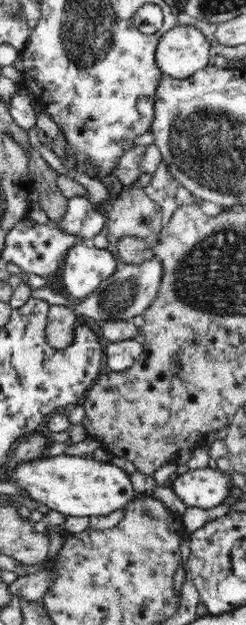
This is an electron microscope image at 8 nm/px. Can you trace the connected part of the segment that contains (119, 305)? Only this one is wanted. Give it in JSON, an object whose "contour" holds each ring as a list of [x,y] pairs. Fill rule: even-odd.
{"contour":[[[156,255],[141,264],[127,264],[121,263],[117,270],[106,278],[97,289],[95,289],[89,296],[86,296],[83,301],[67,300],[61,293],[56,292],[51,285],[41,289],[34,289],[30,287],[30,275],[25,272],[21,272],[19,276],[21,281],[29,286],[30,296],[43,300],[50,305],[65,305],[74,310],[74,313],[82,321],[89,321],[89,323],[98,326],[103,320],[117,318],[132,319],[134,316],[143,314],[150,304],[155,300],[157,296],[162,276],[164,273],[163,263]]]}

